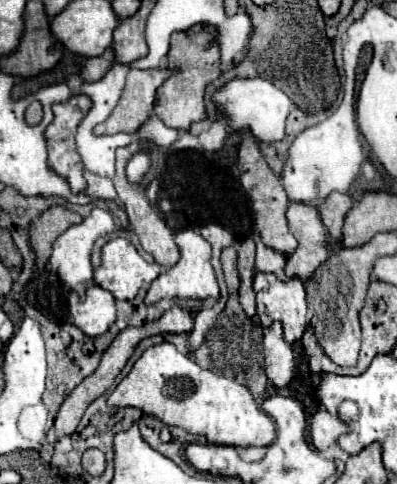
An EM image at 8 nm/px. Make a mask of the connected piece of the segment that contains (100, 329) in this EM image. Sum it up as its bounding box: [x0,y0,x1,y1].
[69,285,115,337]

